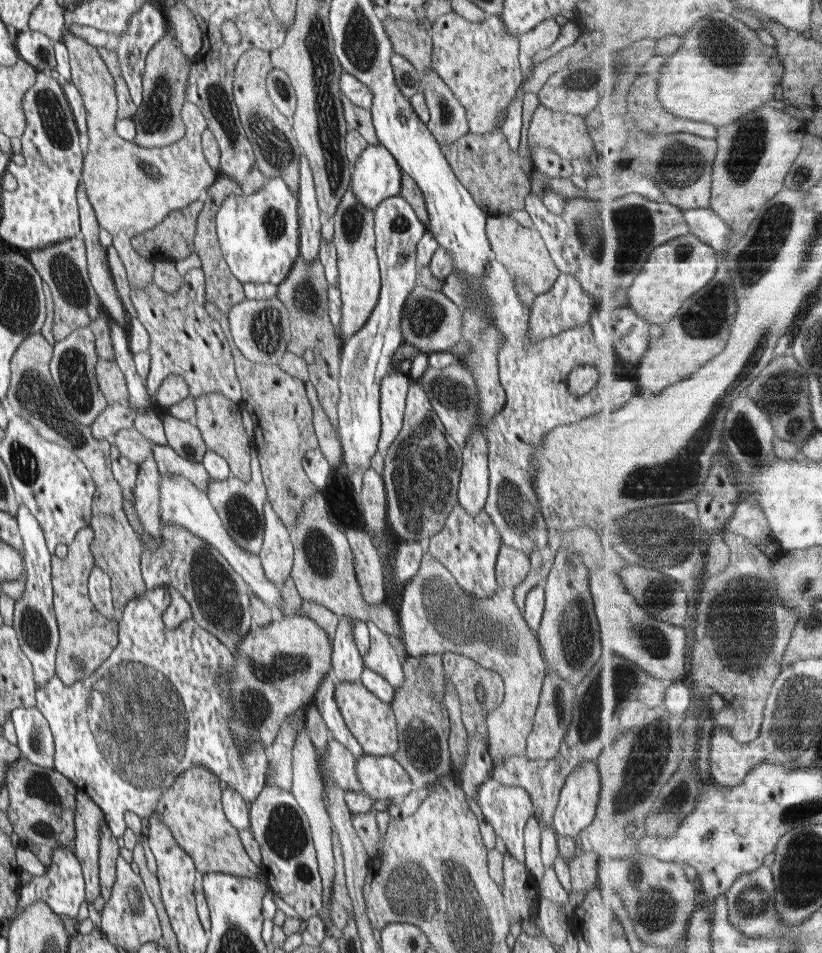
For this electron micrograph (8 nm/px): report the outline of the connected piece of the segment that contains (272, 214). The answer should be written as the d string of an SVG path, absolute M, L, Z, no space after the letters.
M266 178L263 187L254 194L229 196L216 213L216 230L222 254L232 274L241 283L270 283L279 285L290 272L299 254L299 216L298 199L281 178Z

